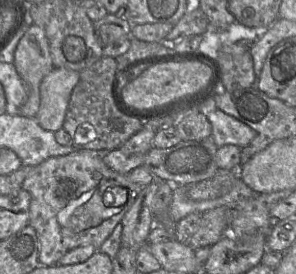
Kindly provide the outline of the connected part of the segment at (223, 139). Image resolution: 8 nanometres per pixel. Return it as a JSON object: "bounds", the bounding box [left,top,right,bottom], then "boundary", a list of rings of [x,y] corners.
{"bounds":[205,100,255,148],"boundary":[[[215,100],[210,101],[208,107],[205,115],[212,126],[210,139],[218,147],[231,144],[243,148],[255,138],[252,128],[218,109]]]}

